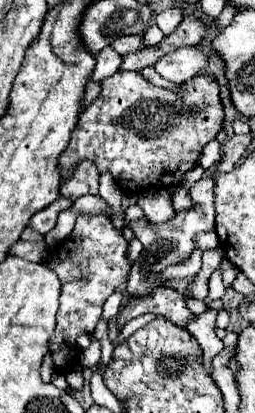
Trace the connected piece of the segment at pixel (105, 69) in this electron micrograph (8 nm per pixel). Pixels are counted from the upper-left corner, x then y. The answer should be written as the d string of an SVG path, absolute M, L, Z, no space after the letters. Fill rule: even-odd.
M111 45L105 47L103 51L99 51L95 55L95 59L97 59L97 65L95 65L93 75L89 77L89 81L101 81L101 79L105 79L105 77L109 77L109 75L113 75L113 73L119 71L121 57L117 55L117 51Z

